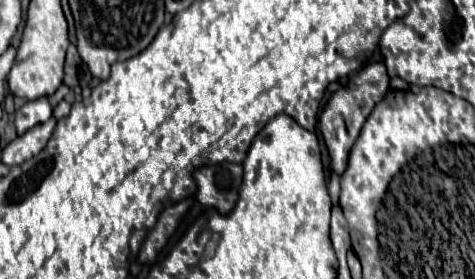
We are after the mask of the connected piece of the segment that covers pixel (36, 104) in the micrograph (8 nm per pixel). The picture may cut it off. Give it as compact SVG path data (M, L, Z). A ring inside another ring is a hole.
M48 98L26 102L20 110L16 110L16 132L18 132L18 136L26 134L36 124L46 122L50 116L52 116L52 106L50 106Z

